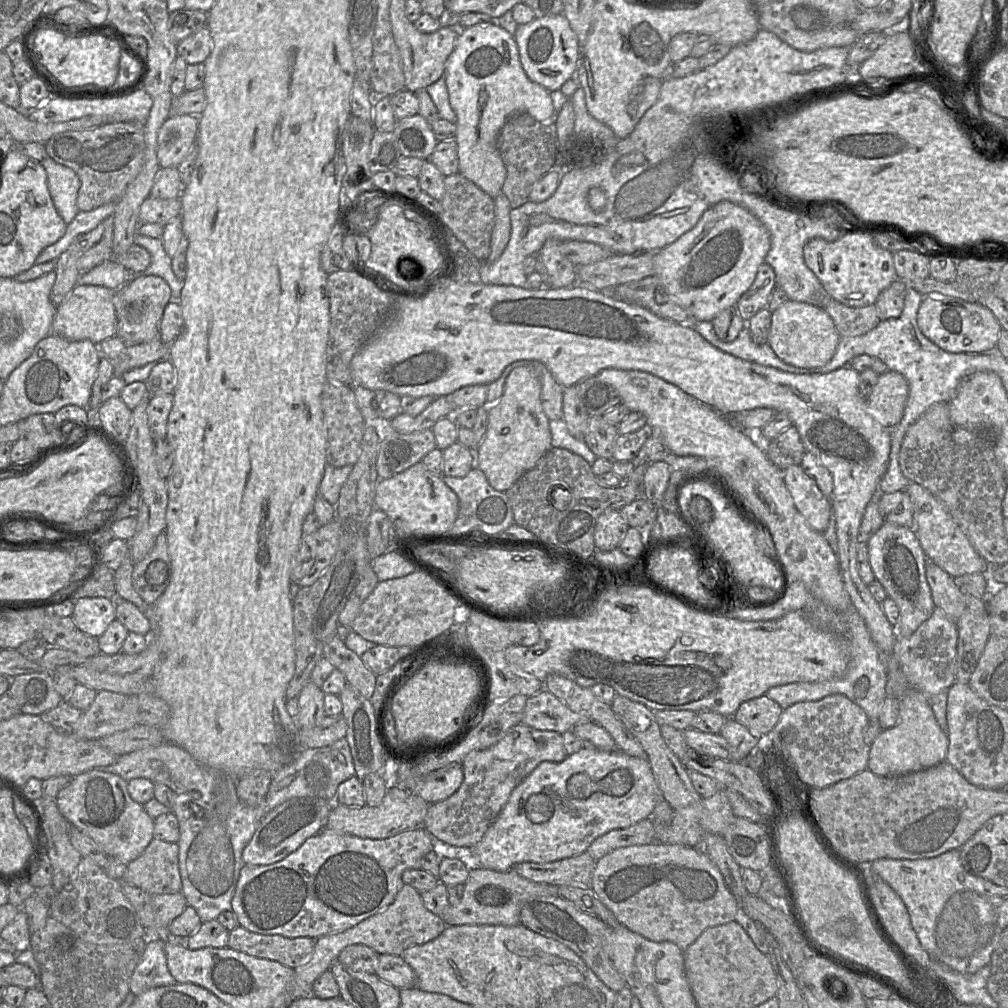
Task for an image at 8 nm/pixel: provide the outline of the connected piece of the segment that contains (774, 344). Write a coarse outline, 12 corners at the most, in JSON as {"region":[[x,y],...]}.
{"region":[[788,300],[768,344],[784,363],[818,368],[841,336],[824,309]]}

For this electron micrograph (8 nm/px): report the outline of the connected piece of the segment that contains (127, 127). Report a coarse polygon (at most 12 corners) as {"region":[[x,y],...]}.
{"region":[[144,124],[66,131],[47,155],[80,179],[79,211],[116,203],[142,169]]}

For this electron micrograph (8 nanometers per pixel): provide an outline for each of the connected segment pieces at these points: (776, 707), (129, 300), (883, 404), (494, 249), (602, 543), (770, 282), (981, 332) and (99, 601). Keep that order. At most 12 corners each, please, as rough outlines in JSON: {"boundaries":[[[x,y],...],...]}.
{"boundaries":[[[762,695],[740,704],[732,717],[765,740],[783,709]],[[142,275],[114,291],[126,346],[160,339],[171,289]],[[888,370],[867,398],[870,413],[883,426],[903,417],[908,382]],[[500,193],[494,198],[495,221],[490,253],[495,262],[511,234],[511,206]],[[605,510],[594,530],[596,549],[619,547],[629,528],[620,510]],[[768,263],[735,305],[748,322],[767,307],[775,287]],[[923,295],[917,324],[950,353],[995,351],[1002,329],[979,303]],[[74,601],[71,618],[99,638],[116,619],[116,601]]]}

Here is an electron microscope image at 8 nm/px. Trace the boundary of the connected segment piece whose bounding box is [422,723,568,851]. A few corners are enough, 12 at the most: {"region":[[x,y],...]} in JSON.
{"region":[[522,723],[469,753],[463,782],[422,827],[467,851],[541,762],[567,757],[562,734]]}

